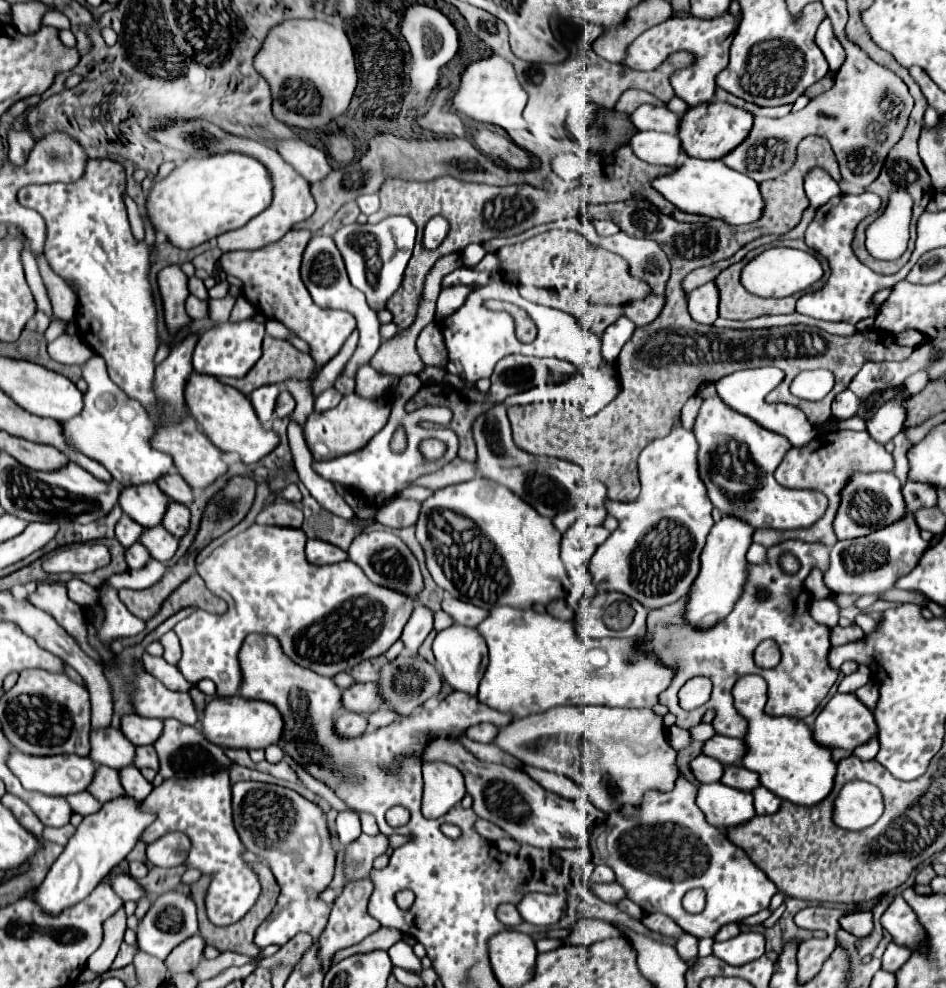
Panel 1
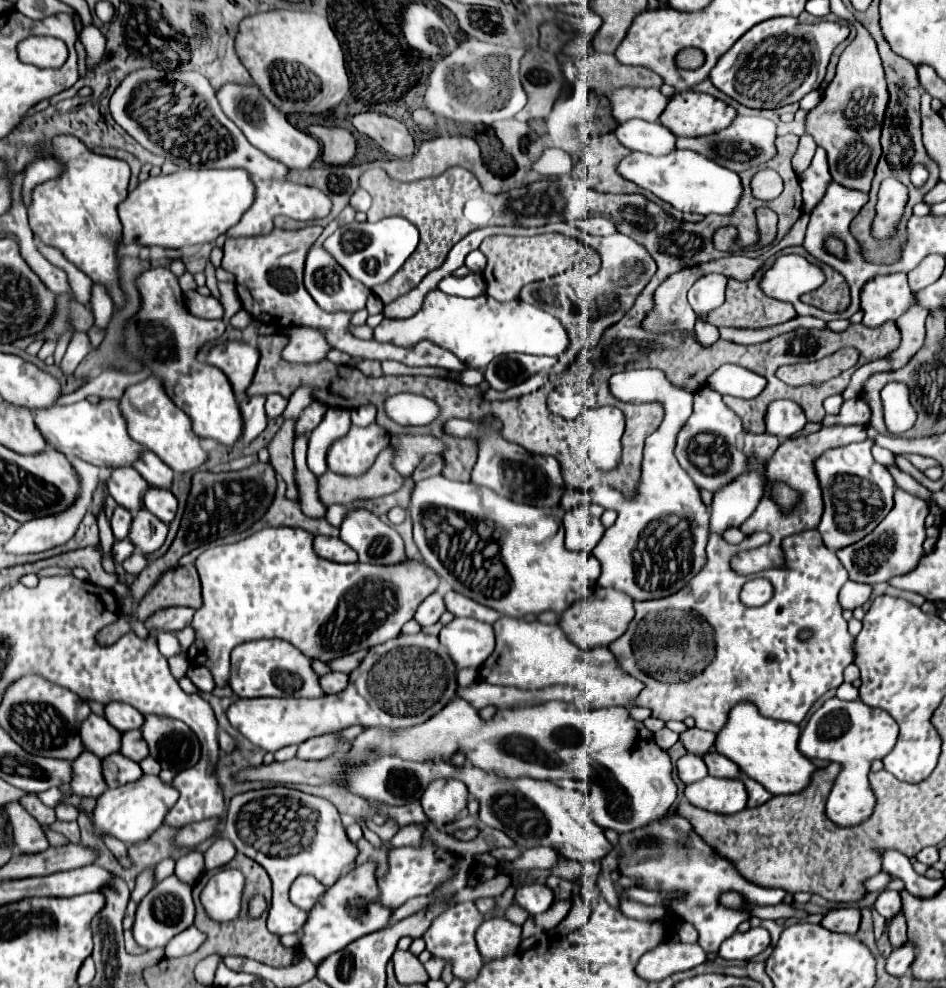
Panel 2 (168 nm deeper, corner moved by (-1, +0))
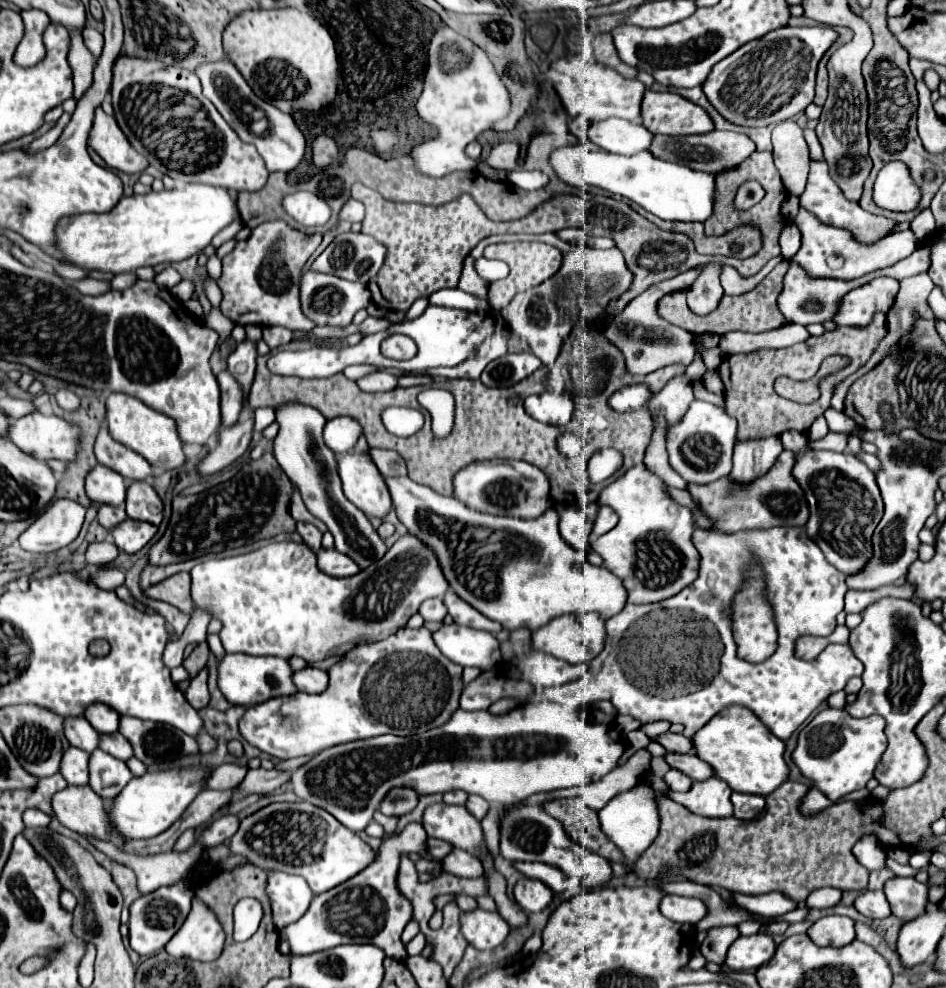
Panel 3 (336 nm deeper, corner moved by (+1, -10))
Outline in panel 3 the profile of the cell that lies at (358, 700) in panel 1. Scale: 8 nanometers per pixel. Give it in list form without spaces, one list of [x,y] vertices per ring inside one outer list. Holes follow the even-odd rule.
[[[312,666],[294,672],[294,680],[296,680],[296,688],[306,694],[322,694],[328,688],[328,674]]]

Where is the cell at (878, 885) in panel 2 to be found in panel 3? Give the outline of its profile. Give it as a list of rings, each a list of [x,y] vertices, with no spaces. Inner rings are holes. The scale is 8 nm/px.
[[[820,888],[816,892],[812,892],[808,898],[806,898],[806,906],[808,908],[830,908],[834,904],[838,904],[842,898],[842,892],[840,890],[834,890],[834,888]]]

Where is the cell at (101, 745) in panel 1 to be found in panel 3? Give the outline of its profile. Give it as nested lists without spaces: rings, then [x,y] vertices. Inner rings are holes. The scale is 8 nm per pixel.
[[[66,718],[66,738],[72,746],[92,754],[100,746],[100,732],[86,718]]]

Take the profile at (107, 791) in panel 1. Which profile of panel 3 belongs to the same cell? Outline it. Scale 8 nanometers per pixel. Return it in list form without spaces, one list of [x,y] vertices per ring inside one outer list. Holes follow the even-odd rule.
[[[68,748],[62,756],[62,776],[70,786],[88,786],[88,760],[90,754],[84,754],[82,750]]]

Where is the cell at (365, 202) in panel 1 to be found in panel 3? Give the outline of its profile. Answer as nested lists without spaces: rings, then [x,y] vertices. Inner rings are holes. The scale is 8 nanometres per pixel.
[[[350,198],[350,202],[344,204],[344,208],[340,212],[340,218],[348,220],[348,222],[362,222],[364,220],[364,204]]]

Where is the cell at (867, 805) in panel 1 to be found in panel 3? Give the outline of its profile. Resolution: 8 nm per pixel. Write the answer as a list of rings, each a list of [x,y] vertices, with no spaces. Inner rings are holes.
[[[826,708],[800,732],[792,760],[828,800],[838,802],[846,794],[866,788],[872,778],[880,756],[888,748],[884,724],[886,722],[880,716],[852,718],[846,710]]]

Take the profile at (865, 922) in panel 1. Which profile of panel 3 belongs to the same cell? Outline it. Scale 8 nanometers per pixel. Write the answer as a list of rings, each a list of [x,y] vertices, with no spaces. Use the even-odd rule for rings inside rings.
[[[824,916],[808,928],[808,936],[818,946],[842,948],[854,940],[854,920],[846,916]]]

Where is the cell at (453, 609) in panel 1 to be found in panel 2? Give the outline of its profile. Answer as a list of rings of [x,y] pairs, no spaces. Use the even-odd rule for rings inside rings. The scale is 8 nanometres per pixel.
[[[448,590],[444,594],[444,602],[446,602],[446,608],[454,616],[468,616],[468,618],[476,618],[476,620],[488,622],[488,624],[494,624],[502,616],[500,612],[494,612],[492,608],[486,608],[486,606],[462,596],[460,592],[454,592],[454,590]]]

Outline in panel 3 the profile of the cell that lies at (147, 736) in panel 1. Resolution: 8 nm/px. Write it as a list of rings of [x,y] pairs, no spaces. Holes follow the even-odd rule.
[[[88,706],[84,716],[92,726],[96,726],[96,730],[100,730],[100,734],[114,734],[120,730],[120,714],[110,706]]]

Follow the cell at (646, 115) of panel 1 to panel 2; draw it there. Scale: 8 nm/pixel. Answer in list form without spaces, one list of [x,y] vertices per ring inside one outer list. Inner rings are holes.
[[[622,86],[608,92],[612,106],[612,116],[622,122],[630,118],[642,118],[648,122],[658,122],[662,110],[666,108],[666,96],[658,88],[630,88]]]

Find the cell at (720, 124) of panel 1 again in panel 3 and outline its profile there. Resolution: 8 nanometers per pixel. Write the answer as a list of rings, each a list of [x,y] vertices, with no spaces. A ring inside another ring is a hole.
[[[646,90],[642,124],[652,134],[666,134],[666,136],[704,134],[714,128],[712,118],[702,106],[678,94],[654,92],[654,90]]]

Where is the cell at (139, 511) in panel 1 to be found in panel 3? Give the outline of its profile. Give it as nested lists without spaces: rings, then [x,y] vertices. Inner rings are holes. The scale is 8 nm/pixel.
[[[96,466],[88,478],[86,478],[86,494],[92,502],[98,504],[110,504],[110,506],[122,506],[126,500],[128,482],[116,474],[114,470],[108,470],[106,466]]]

